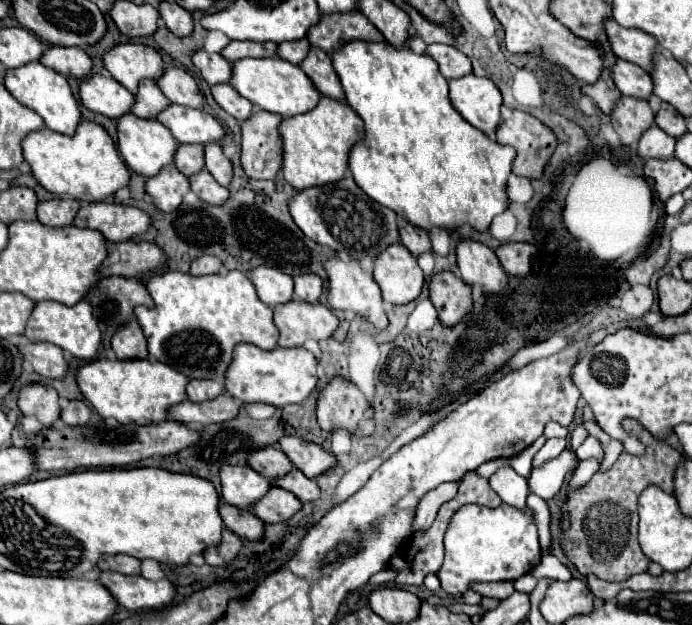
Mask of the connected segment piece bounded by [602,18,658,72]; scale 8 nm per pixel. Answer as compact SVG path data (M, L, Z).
M606 18L602 22L602 26L604 26L604 34L610 42L610 48L618 58L638 64L640 68L650 72L652 56L658 52L656 38L640 32L638 28L624 28L624 26L612 22L612 18Z

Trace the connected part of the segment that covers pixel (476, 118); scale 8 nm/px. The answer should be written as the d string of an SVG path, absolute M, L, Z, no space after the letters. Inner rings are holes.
M466 74L462 78L450 80L448 86L450 102L458 110L458 114L494 140L496 126L500 124L500 104L502 104L502 94L496 88L496 84L488 78Z

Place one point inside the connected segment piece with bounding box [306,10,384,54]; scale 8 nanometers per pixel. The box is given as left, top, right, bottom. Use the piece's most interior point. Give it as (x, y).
(332, 29)

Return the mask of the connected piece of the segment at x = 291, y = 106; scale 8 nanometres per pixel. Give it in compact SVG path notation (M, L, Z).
M242 58L232 62L230 86L260 110L280 114L284 118L312 110L320 98L320 92L312 86L312 80L298 70L298 66L284 62L282 58Z

